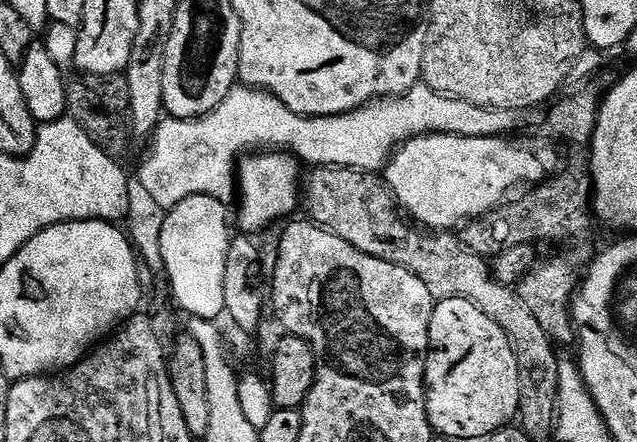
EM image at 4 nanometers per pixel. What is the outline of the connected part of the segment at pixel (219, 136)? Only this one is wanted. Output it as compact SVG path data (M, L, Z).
M237 84L232 87L226 100L218 104L216 110L203 114L200 118L161 117L154 133L151 135L152 151L148 159L140 166L140 180L129 179L130 208L126 219L126 230L143 267L158 276L164 274L165 261L161 254L162 225L165 224L166 212L174 209L182 200L190 196L210 196L214 200L228 204L238 190L238 159L249 152L267 148L272 152L287 152L301 163L312 168L341 166L351 170L380 172L387 167L397 149L411 138L421 138L424 134L453 134L467 138L499 138L511 135L512 129L519 124L521 111L506 108L482 108L457 98L447 98L429 86L417 84L413 90L397 94L395 98L375 98L345 114L335 114L325 118L307 118L298 112L290 112L286 104L278 101L267 90L258 90L251 86Z

